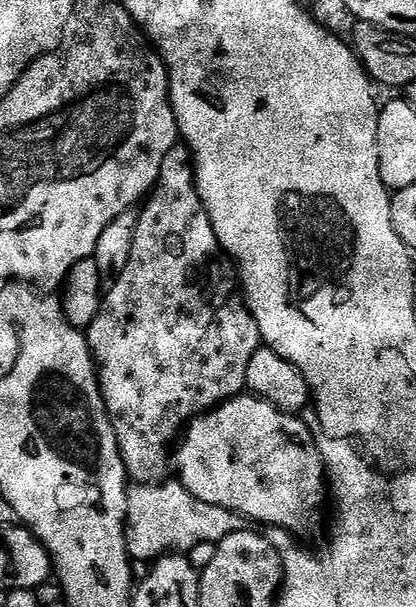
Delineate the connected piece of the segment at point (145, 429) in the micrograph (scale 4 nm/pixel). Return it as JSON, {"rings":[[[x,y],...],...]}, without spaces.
{"rings":[[[179,143],[171,147],[171,151],[167,151],[167,156],[163,159],[163,167],[159,167],[159,179],[137,213],[135,239],[131,243],[127,263],[119,270],[116,277],[117,282],[110,289],[108,286],[101,302],[101,309],[95,315],[93,322],[87,326],[89,349],[93,352],[94,361],[97,362],[97,380],[101,383],[101,394],[109,416],[114,420],[113,426],[125,460],[126,474],[137,483],[160,483],[166,480],[168,473],[165,472],[168,469],[170,472],[171,450],[178,444],[185,426],[200,413],[208,413],[209,410],[216,409],[223,402],[238,396],[246,388],[247,366],[251,364],[251,355],[255,355],[255,351],[263,345],[261,328],[249,309],[249,302],[245,300],[239,274],[232,260],[223,252],[219,239],[215,235],[215,227],[203,207],[203,199],[197,190],[197,174],[193,171],[193,155],[189,152],[188,145]]]}

